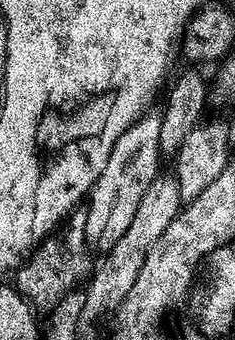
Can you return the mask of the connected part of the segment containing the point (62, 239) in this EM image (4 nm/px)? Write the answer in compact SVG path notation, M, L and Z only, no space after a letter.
M75 209L66 216L58 230L48 235L46 240L26 258L25 263L17 268L16 286L31 303L53 305L64 294L62 279L89 280L92 274L90 255L92 256L92 251L86 241L86 212L82 209Z

